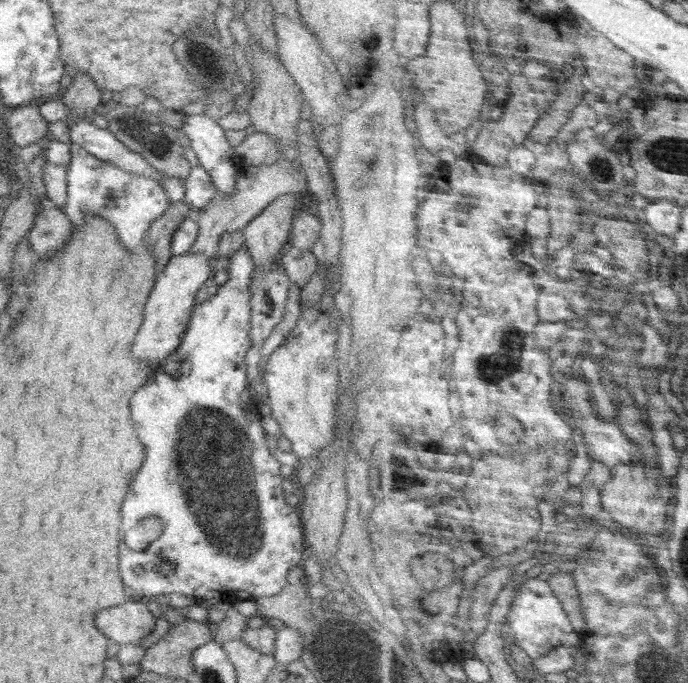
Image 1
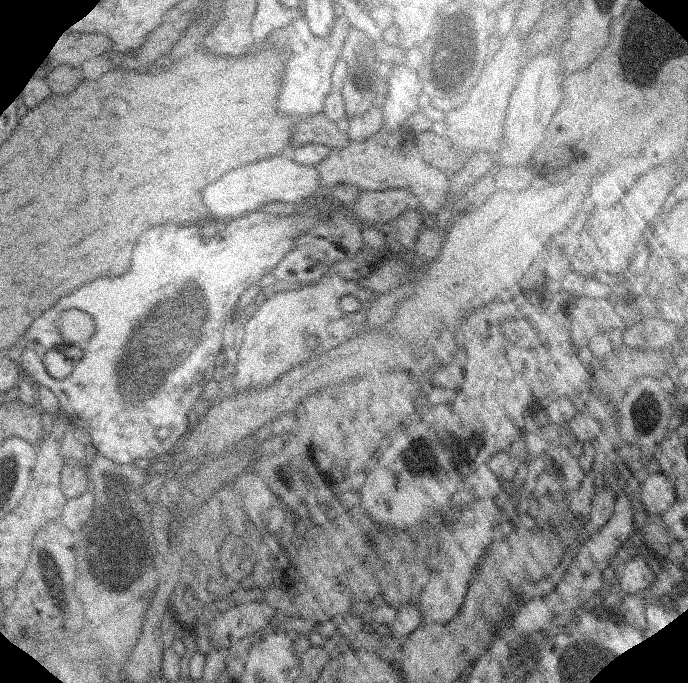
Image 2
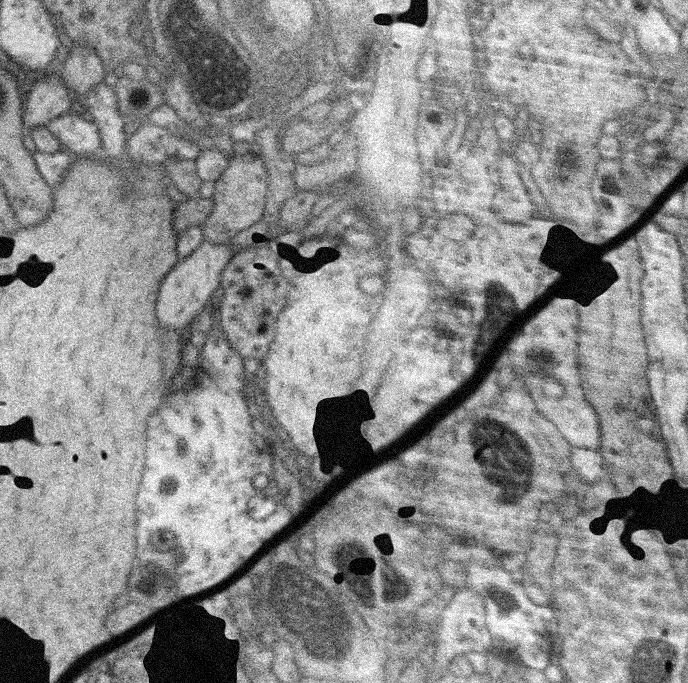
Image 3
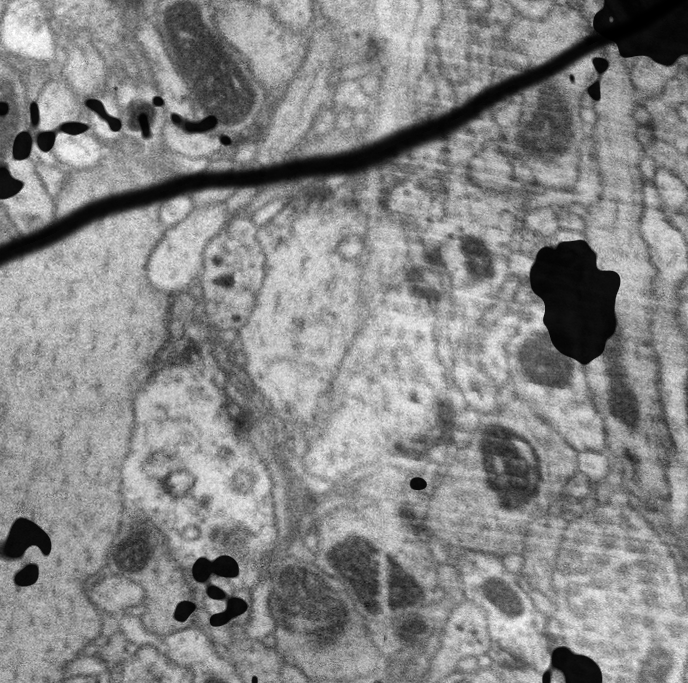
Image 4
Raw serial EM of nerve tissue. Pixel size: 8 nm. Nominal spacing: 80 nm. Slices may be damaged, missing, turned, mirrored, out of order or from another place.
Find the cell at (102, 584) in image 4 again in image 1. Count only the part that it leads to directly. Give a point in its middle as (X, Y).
(128, 624)

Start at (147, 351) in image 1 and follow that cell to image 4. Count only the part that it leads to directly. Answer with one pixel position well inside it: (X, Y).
(179, 258)

